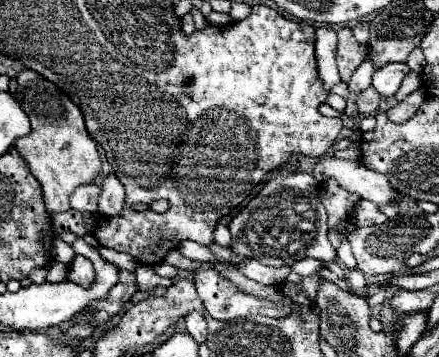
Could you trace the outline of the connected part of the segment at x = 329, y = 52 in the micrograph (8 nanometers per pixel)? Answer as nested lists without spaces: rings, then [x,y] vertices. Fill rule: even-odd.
[[[321,27],[315,31],[315,57],[317,57],[317,71],[323,87],[333,89],[339,79],[337,63],[335,63],[335,47],[337,47],[337,33],[333,29]]]

